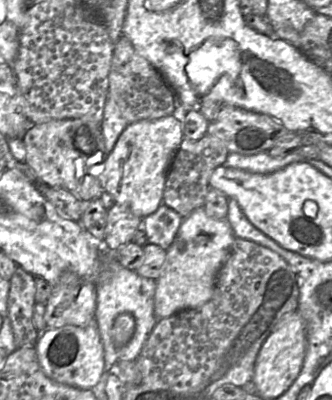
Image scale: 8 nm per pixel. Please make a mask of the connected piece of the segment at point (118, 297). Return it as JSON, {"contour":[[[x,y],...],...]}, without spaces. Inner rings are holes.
{"contour":[[[108,250],[102,253],[102,271],[96,280],[96,312],[98,330],[103,345],[104,372],[110,371],[118,360],[135,360],[142,346],[154,328],[157,319],[154,314],[154,295],[156,282],[152,278],[138,275],[135,270],[123,267],[116,259],[116,251]],[[128,312],[134,316],[135,331],[127,345],[116,348],[111,337],[114,319],[121,313]]]}

